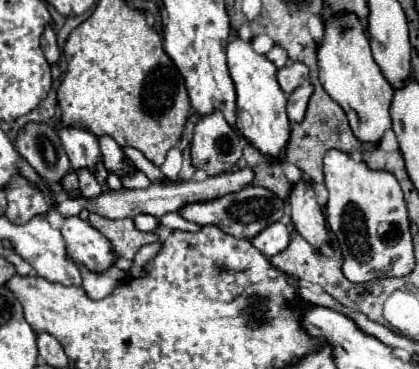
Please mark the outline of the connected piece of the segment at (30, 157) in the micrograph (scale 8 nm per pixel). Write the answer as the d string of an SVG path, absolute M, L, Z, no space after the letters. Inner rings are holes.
M28 124L16 140L16 150L44 182L62 182L62 178L72 172L52 124Z

